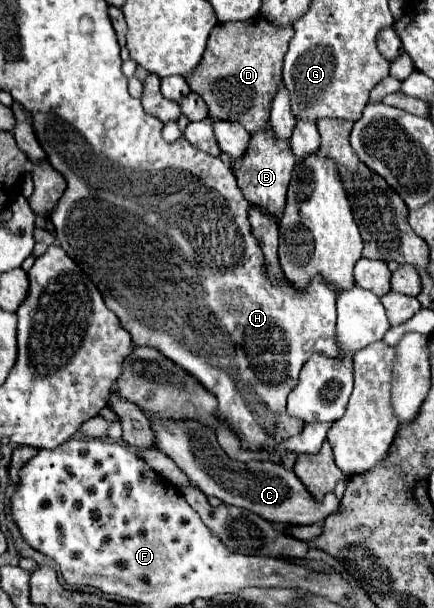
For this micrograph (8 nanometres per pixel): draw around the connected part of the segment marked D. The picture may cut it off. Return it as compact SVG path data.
M263 17L243 23L219 23L211 31L203 59L187 83L205 99L211 117L239 121L253 133L269 121L271 99L281 83L283 57L291 37L293 27L277 27Z

